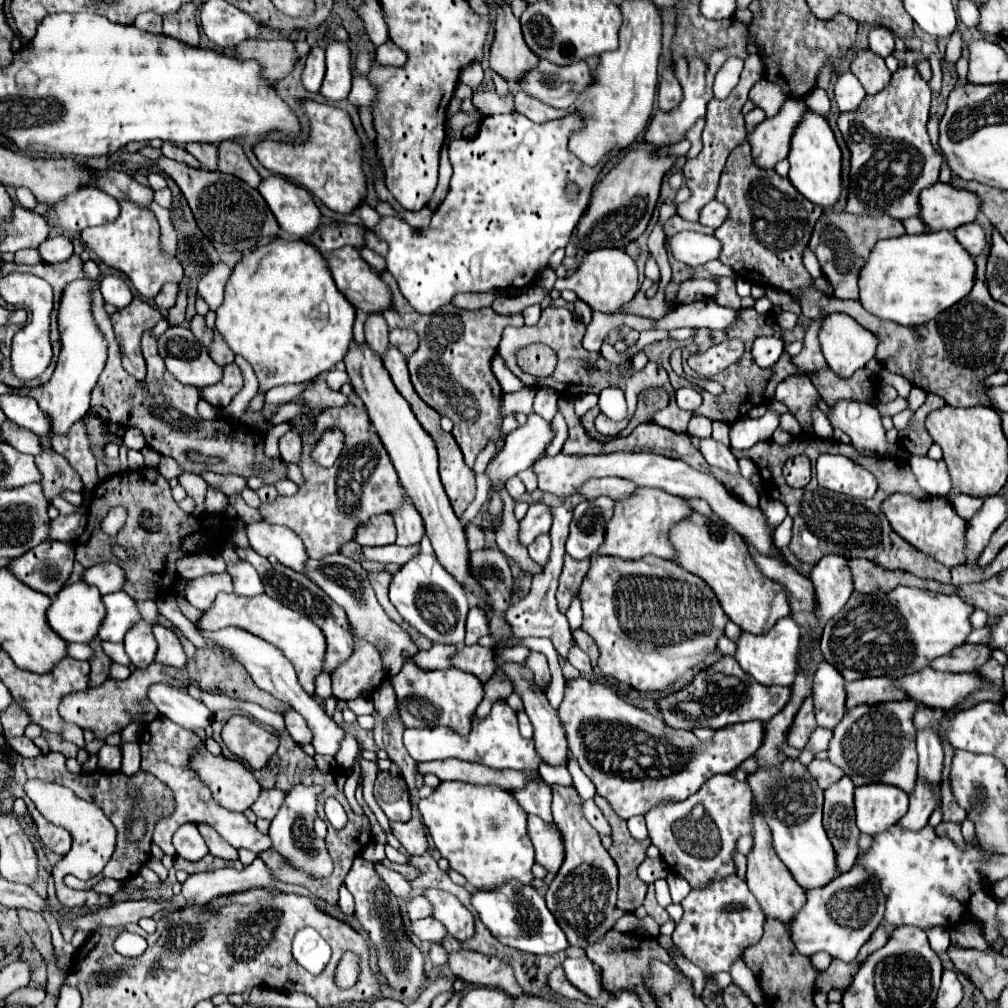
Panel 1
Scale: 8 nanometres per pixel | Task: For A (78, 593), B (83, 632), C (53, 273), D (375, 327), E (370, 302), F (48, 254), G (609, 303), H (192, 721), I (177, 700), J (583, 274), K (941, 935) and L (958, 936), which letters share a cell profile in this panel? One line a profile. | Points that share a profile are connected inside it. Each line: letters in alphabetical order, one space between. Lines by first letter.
A B
C
D
E
F
G J
H I
K
L

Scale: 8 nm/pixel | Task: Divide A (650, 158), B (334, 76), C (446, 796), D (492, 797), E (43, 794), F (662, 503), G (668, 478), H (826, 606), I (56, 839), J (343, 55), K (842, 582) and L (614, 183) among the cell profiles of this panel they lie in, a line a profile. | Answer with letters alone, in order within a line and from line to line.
A L
B J
C D
E
F
G
H K
I

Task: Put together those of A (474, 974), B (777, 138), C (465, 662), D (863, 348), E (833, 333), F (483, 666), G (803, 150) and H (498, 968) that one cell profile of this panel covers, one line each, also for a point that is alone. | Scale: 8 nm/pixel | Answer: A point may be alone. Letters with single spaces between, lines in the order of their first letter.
A H
B
C F
D E
G

